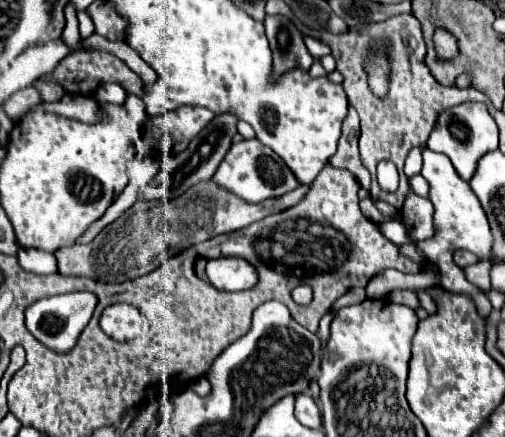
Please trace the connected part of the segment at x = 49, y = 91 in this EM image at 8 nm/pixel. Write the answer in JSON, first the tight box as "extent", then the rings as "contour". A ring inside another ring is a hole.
{"extent":[34,81,64,103],"contour":[[[36,81],[34,87],[40,91],[40,95],[42,95],[42,99],[44,99],[46,103],[60,101],[62,95],[64,95],[64,89],[62,89],[60,85],[56,85],[56,83],[42,83],[42,81]]]}

